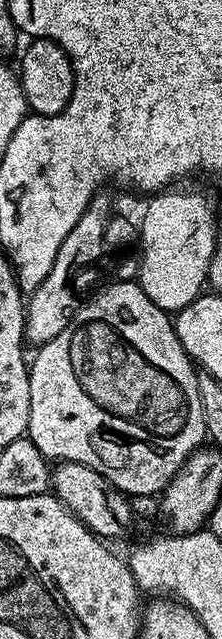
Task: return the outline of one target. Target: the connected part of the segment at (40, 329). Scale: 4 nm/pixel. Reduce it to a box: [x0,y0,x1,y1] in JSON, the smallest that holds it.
[25,192,112,348]

